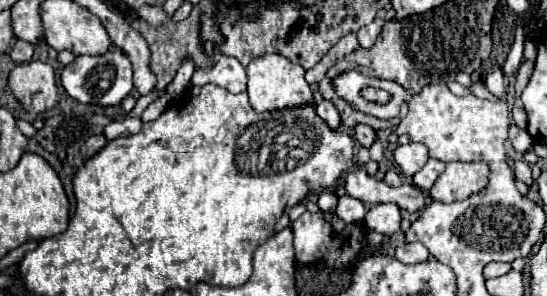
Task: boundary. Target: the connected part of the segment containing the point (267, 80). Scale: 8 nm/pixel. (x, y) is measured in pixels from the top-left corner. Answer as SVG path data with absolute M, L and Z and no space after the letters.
M265 53L261 57L255 57L249 61L247 69L247 95L249 103L255 111L275 111L285 107L297 107L313 101L313 93L309 83L305 81L305 69L301 65L295 65L287 61L287 57L279 53Z

